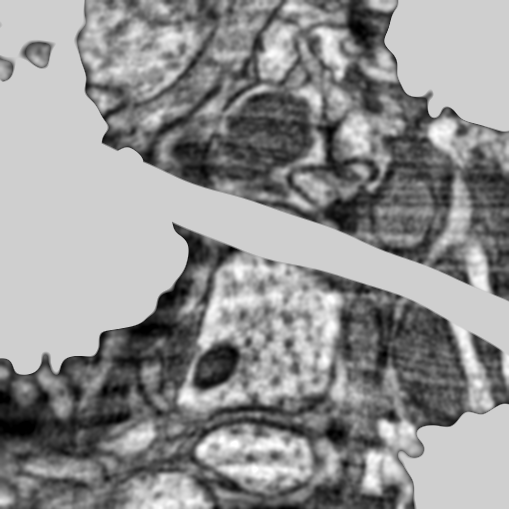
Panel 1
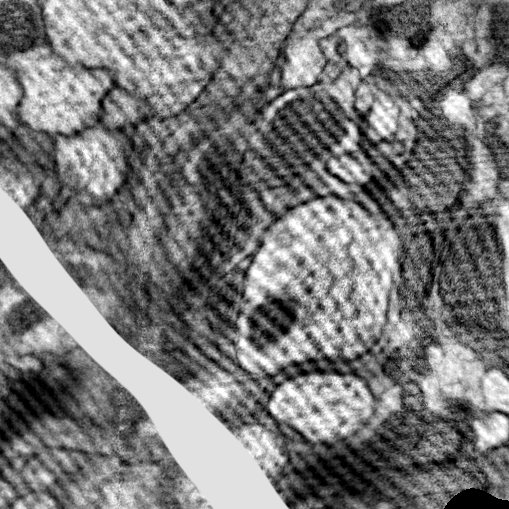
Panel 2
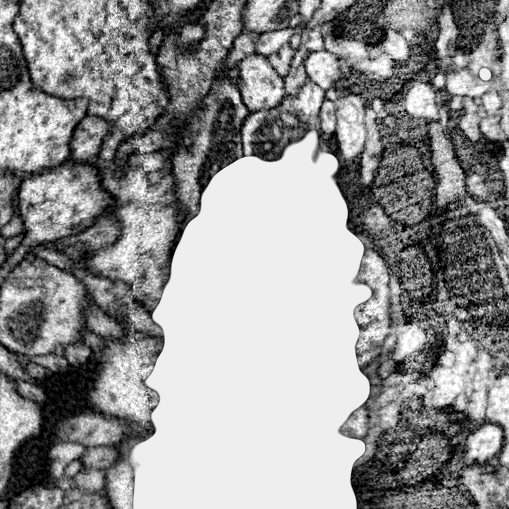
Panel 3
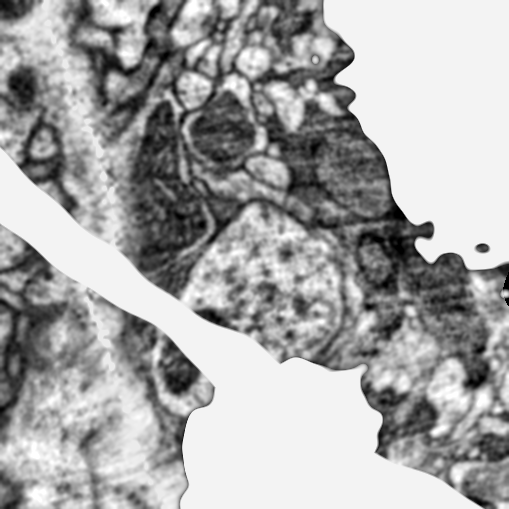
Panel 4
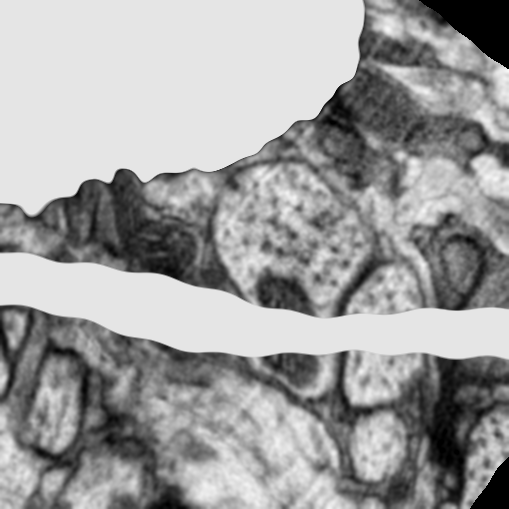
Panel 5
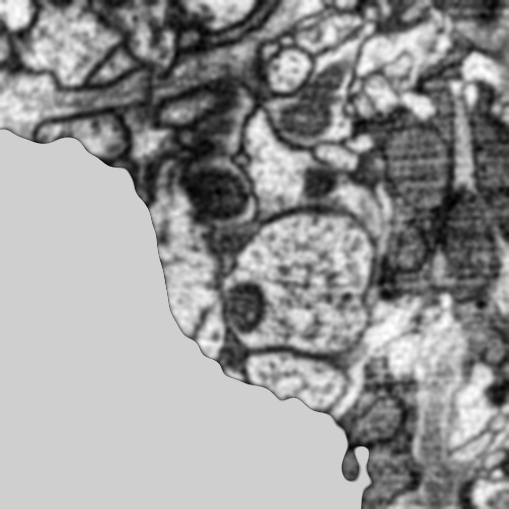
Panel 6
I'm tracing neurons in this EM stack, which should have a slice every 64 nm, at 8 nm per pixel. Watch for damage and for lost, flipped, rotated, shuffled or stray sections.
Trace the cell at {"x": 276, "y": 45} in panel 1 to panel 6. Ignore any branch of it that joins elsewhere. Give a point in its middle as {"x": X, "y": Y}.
{"x": 285, "y": 75}

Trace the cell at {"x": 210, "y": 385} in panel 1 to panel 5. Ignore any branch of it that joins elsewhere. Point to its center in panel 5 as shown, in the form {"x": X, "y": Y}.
{"x": 293, "y": 243}

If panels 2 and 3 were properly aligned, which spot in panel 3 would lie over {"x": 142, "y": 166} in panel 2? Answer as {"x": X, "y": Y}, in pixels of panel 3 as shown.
{"x": 132, "y": 185}

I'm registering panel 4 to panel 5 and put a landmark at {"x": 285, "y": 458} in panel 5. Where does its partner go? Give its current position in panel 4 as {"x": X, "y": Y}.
{"x": 112, "y": 449}

